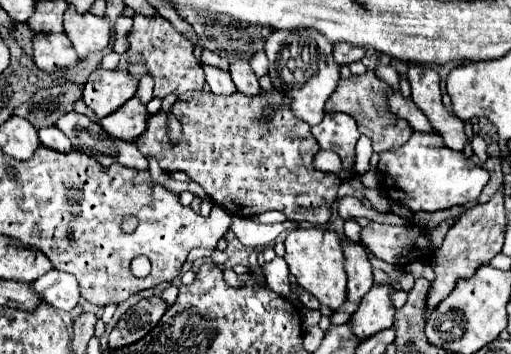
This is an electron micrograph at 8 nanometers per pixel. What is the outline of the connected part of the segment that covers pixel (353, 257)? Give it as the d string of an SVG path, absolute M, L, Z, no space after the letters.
M342 237L344 245L344 257L346 257L346 273L348 273L348 299L344 301L344 307L338 307L330 323L332 325L342 325L346 323L354 311L360 305L360 299L372 289L372 267L366 257L366 251L360 243L348 243L346 237Z

